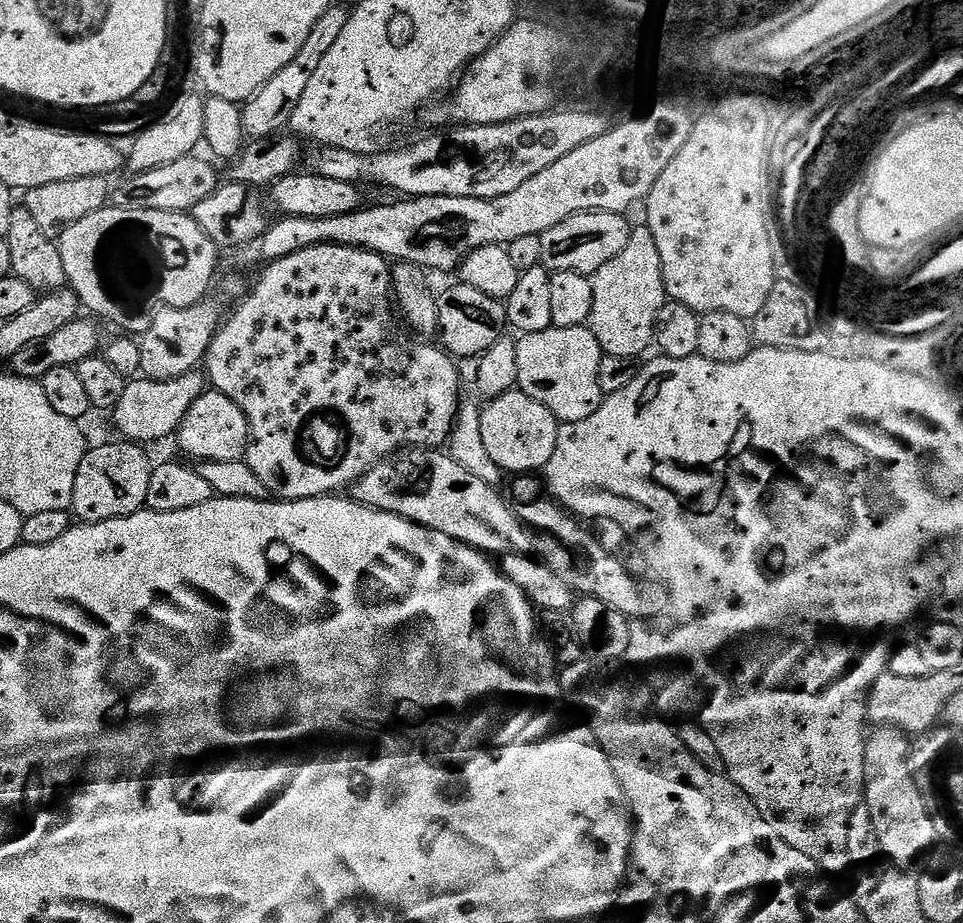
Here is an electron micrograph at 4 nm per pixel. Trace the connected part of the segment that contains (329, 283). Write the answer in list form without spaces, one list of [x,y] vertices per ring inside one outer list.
[[[319,244],[318,246],[310,246],[306,250],[298,250],[298,254],[290,254],[281,260],[275,260],[274,263],[267,265],[267,267],[261,271],[264,273],[257,278],[256,285],[248,292],[248,297],[246,297],[246,292],[243,299],[239,301],[241,304],[233,310],[232,317],[230,317],[229,320],[227,317],[227,319],[221,323],[220,329],[216,332],[216,337],[210,342],[206,357],[206,369],[208,368],[208,372],[206,371],[207,379],[210,381],[211,387],[215,389],[215,391],[226,394],[235,404],[240,405],[240,408],[246,414],[250,431],[250,443],[246,449],[246,463],[254,470],[254,474],[258,474],[258,480],[262,482],[265,493],[271,494],[273,497],[282,500],[305,500],[306,498],[314,498],[315,496],[336,494],[341,490],[351,489],[352,485],[355,484],[357,480],[361,480],[379,460],[389,459],[393,454],[396,454],[399,448],[436,450],[449,443],[452,427],[456,425],[456,417],[460,415],[460,401],[462,399],[462,393],[460,393],[460,391],[462,391],[462,385],[460,383],[460,375],[456,369],[457,361],[453,359],[439,343],[436,343],[437,345],[431,344],[433,342],[431,339],[425,338],[419,334],[410,335],[409,329],[406,327],[405,321],[398,315],[398,308],[394,303],[392,269],[393,265],[389,263],[385,257],[379,256],[377,252],[371,252],[365,248],[351,248],[350,246],[344,246],[342,244]]]

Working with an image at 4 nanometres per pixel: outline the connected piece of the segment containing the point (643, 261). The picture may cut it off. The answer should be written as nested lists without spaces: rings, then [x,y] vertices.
[[[647,226],[632,228],[630,238],[626,242],[626,250],[602,270],[598,270],[592,277],[594,286],[594,306],[588,319],[587,327],[591,328],[594,338],[598,338],[601,353],[606,356],[621,356],[622,358],[640,358],[640,355],[654,344],[654,318],[658,318],[658,310],[666,302],[664,279],[662,278],[662,258],[658,258],[658,245],[654,243],[654,234],[650,234]]]

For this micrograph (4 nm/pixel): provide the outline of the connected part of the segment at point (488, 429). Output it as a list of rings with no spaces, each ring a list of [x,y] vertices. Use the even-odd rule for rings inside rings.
[[[513,390],[483,405],[480,425],[482,446],[486,446],[486,454],[490,454],[497,468],[511,474],[536,474],[550,462],[554,454],[561,421],[550,410],[546,410],[542,402],[534,402],[534,398],[524,392]]]

